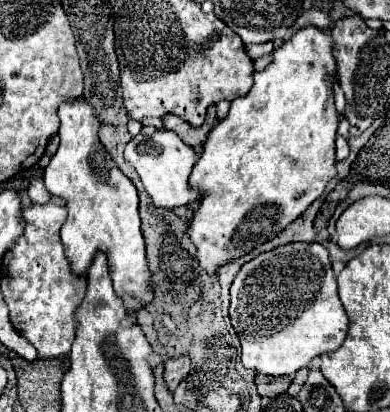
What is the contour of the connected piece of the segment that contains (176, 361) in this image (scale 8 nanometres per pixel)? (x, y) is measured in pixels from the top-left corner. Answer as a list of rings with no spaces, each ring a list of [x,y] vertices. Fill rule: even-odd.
[[[180,355],[180,357],[170,357],[164,363],[164,379],[170,391],[174,391],[178,387],[178,383],[190,373],[190,359],[188,355]]]

